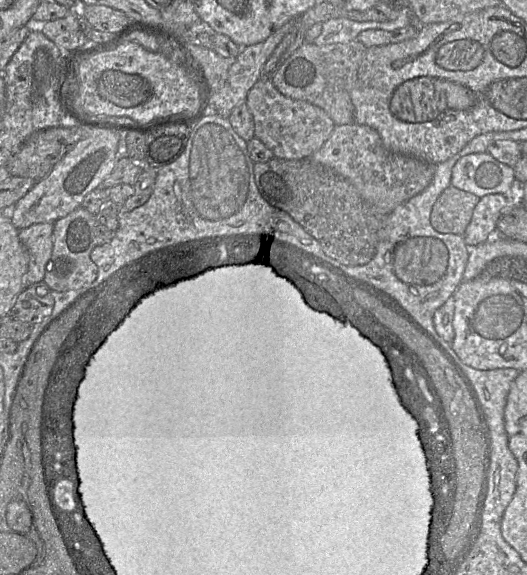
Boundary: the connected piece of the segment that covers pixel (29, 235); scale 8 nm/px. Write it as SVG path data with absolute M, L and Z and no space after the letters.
M33 224L19 230L20 242L29 254L28 269L24 276L25 287L42 281L44 278L46 265L52 254L53 224Z

